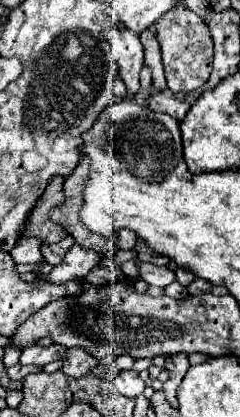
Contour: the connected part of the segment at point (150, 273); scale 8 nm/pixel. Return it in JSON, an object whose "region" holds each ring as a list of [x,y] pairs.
{"region":[[[141,263],[139,271],[141,271],[141,279],[145,279],[147,285],[167,287],[169,283],[175,281],[175,273],[169,267],[161,267],[155,263]]]}

